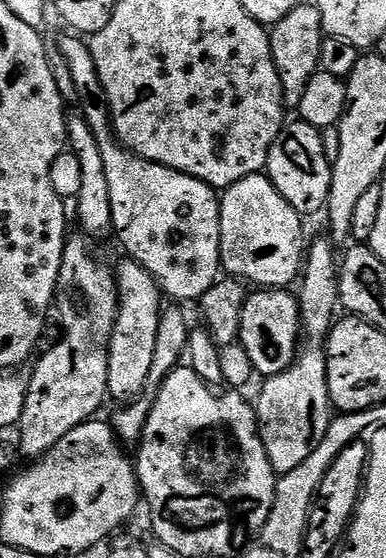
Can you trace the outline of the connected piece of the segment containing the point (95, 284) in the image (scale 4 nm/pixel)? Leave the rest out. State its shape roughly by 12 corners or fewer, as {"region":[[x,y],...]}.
{"region":[[76,232],[17,427],[38,460],[108,401],[115,270]]}

